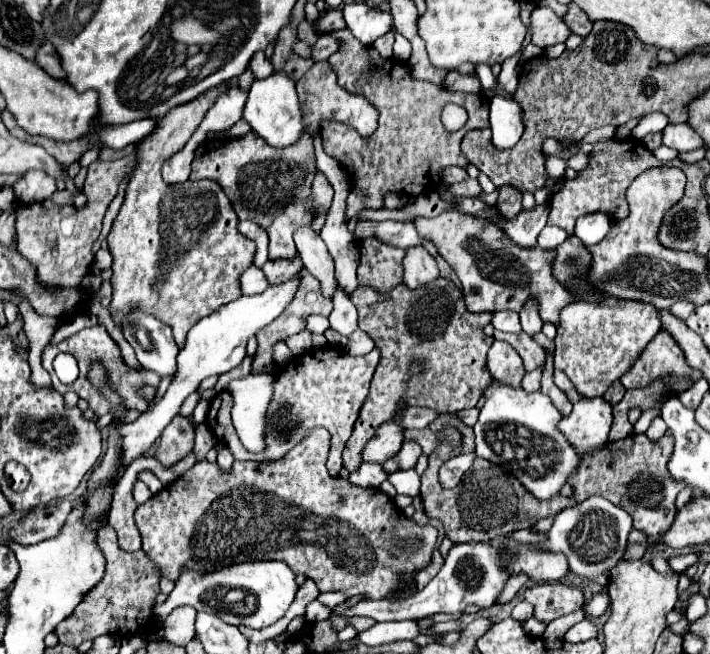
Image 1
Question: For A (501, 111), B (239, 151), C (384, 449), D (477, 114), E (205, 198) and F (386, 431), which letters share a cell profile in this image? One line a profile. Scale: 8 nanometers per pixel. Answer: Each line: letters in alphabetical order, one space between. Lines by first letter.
A
B
C F
D
E

